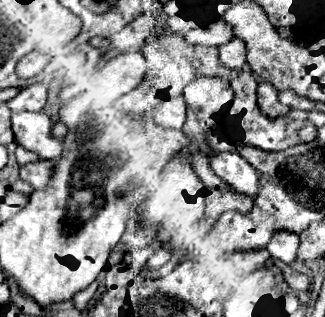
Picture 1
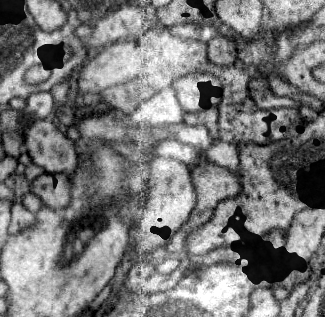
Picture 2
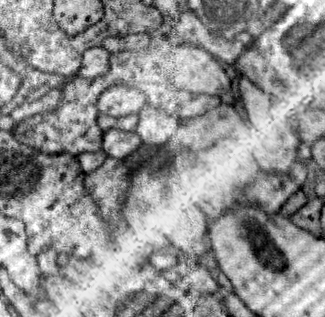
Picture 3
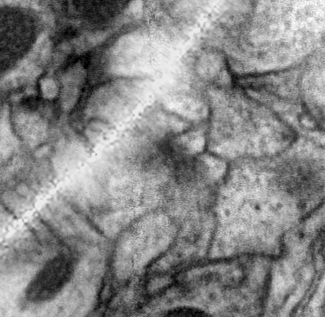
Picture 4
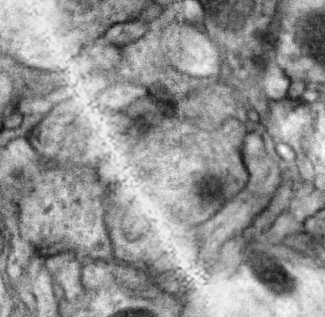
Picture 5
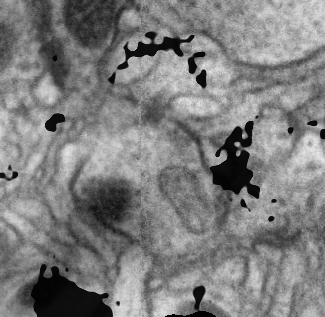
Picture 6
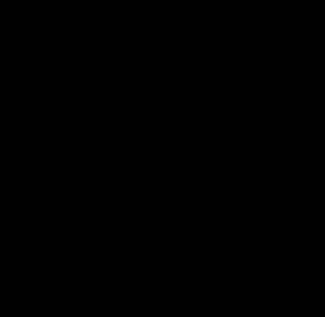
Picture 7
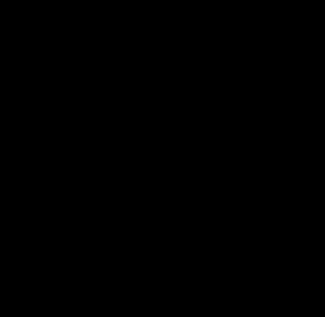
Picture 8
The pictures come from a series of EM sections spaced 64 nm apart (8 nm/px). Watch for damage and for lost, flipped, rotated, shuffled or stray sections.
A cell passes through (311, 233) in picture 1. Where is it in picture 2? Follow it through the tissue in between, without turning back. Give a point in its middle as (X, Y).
(304, 237)

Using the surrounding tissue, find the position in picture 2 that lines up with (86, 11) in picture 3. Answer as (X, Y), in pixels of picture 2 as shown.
(229, 4)

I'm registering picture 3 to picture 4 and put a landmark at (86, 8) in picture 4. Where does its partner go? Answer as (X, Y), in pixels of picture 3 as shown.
(236, 24)

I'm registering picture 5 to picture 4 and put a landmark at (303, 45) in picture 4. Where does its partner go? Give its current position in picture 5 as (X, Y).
(21, 43)

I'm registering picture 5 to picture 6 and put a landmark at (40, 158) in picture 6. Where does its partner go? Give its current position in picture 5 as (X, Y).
(280, 149)

